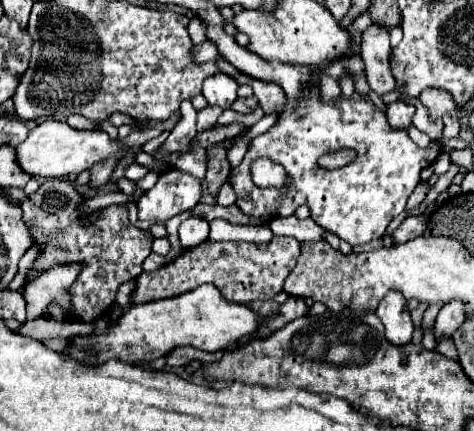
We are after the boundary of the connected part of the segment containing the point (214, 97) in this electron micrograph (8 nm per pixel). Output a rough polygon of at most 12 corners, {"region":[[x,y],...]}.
{"region":[[225,73],[206,77],[202,95],[210,105],[230,109],[238,83]]}

